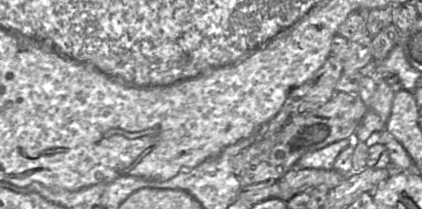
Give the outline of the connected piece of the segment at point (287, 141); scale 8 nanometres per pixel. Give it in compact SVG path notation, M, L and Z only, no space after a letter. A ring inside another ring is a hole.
M336 92L328 102L316 109L291 114L276 132L254 142L237 154L231 162L241 187L269 180L277 181L295 166L304 154L342 139L353 139L367 110L358 93Z

